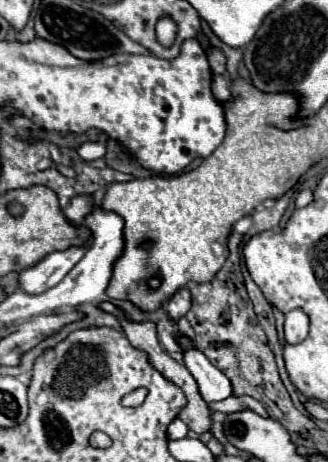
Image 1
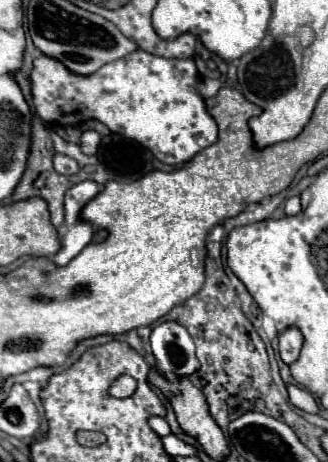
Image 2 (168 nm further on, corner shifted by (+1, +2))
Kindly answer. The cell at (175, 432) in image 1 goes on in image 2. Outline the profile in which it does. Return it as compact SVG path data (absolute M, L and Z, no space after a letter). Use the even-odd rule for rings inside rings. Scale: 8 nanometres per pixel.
M149 416L149 426L153 428L153 432L157 432L159 436L167 436L171 430L169 430L169 424L165 422L165 418L161 416Z

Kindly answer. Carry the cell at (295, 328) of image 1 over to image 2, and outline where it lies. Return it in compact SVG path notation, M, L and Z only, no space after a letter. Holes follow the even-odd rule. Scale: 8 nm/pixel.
M287 328L281 336L279 336L279 354L281 354L281 360L285 364L293 364L297 358L299 358L299 352L301 352L301 346L303 346L303 336L297 328Z

